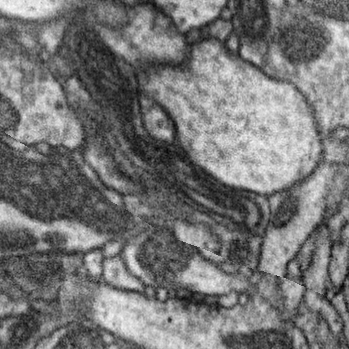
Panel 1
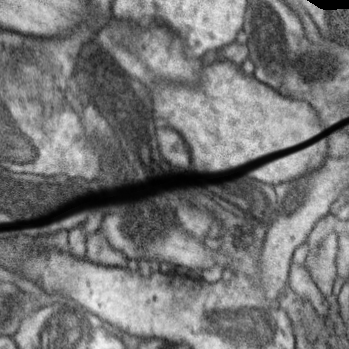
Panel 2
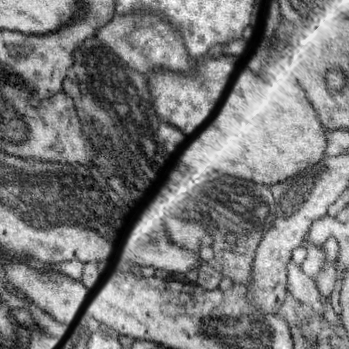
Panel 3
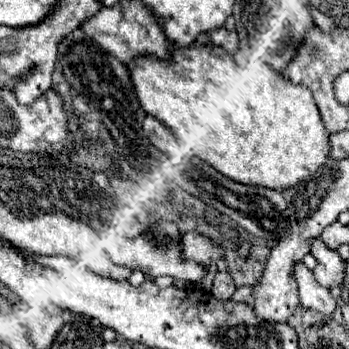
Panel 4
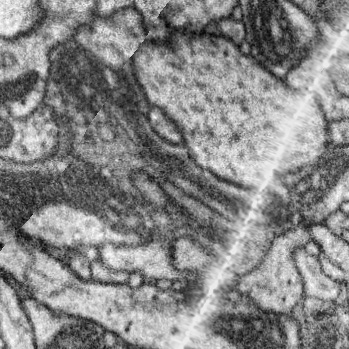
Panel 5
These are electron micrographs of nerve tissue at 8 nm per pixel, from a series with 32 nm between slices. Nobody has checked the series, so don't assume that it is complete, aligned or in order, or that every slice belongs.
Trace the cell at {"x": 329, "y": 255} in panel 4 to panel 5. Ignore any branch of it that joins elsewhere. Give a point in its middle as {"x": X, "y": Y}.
{"x": 338, "y": 260}

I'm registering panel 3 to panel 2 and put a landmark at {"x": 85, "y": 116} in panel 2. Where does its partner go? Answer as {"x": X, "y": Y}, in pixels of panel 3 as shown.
{"x": 84, "y": 102}

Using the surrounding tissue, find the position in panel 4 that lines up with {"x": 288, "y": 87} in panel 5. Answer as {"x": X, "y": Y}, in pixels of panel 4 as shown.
{"x": 289, "y": 83}

